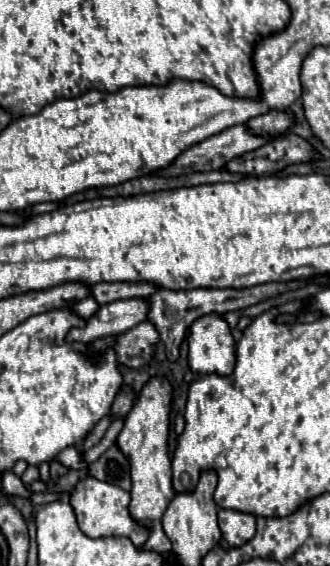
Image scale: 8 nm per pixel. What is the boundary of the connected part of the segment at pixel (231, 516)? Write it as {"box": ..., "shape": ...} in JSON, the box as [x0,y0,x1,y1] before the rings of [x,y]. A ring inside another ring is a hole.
{"box":[219,510,255,546],"shape":[[[219,510],[219,528],[229,546],[243,546],[255,534],[255,516],[237,510]]]}

